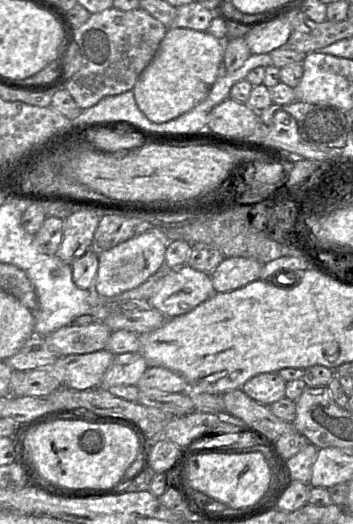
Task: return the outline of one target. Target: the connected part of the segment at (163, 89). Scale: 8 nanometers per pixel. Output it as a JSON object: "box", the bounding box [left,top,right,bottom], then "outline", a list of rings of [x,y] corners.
{"box":[132,27,224,123],"outline":[[[169,27],[152,61],[141,73],[132,89],[135,101],[143,114],[154,123],[165,123],[190,111],[202,102],[222,73],[224,45],[224,40],[219,40],[208,31]]]}

